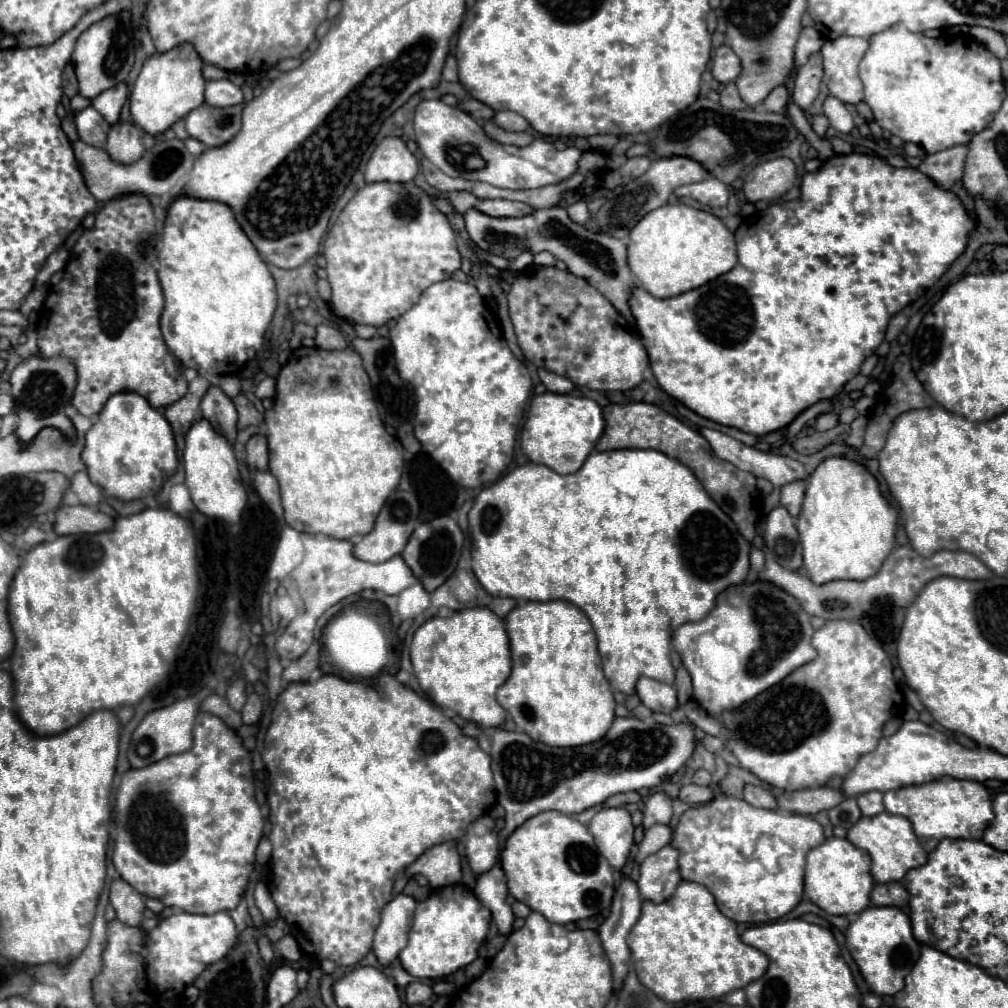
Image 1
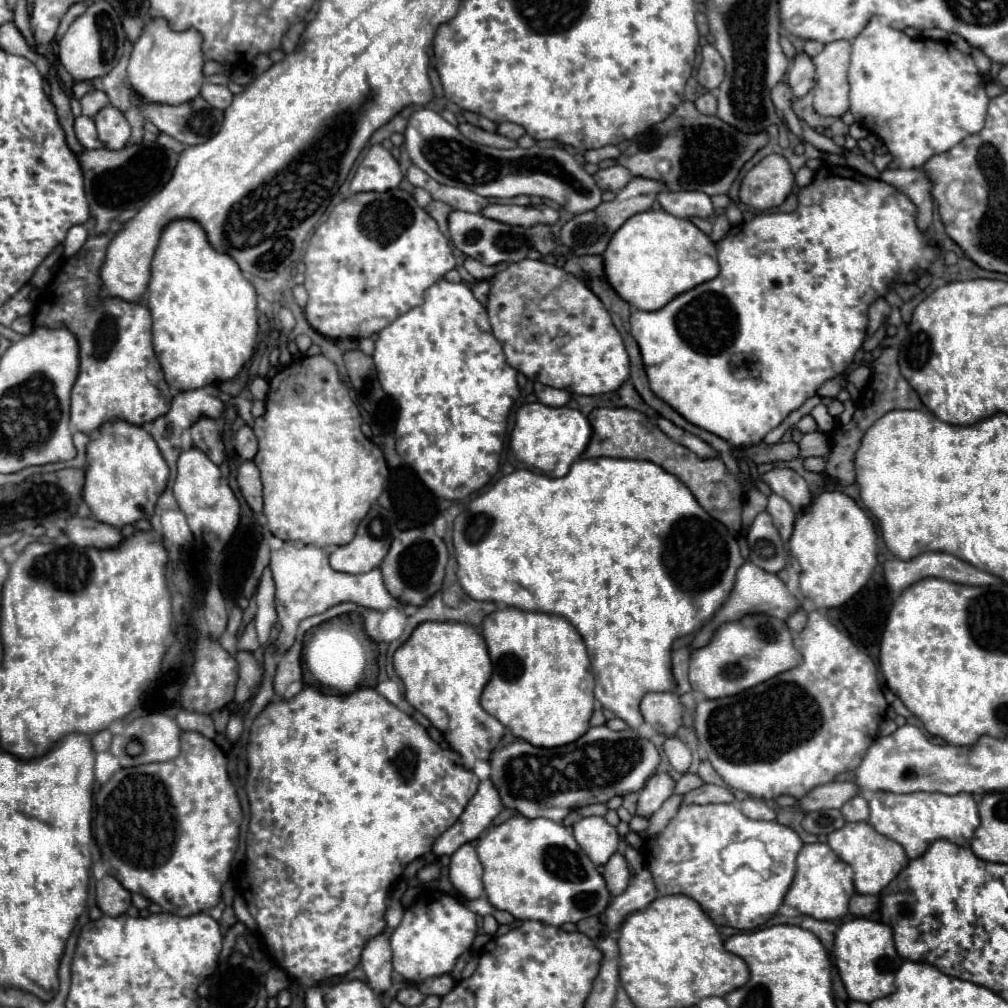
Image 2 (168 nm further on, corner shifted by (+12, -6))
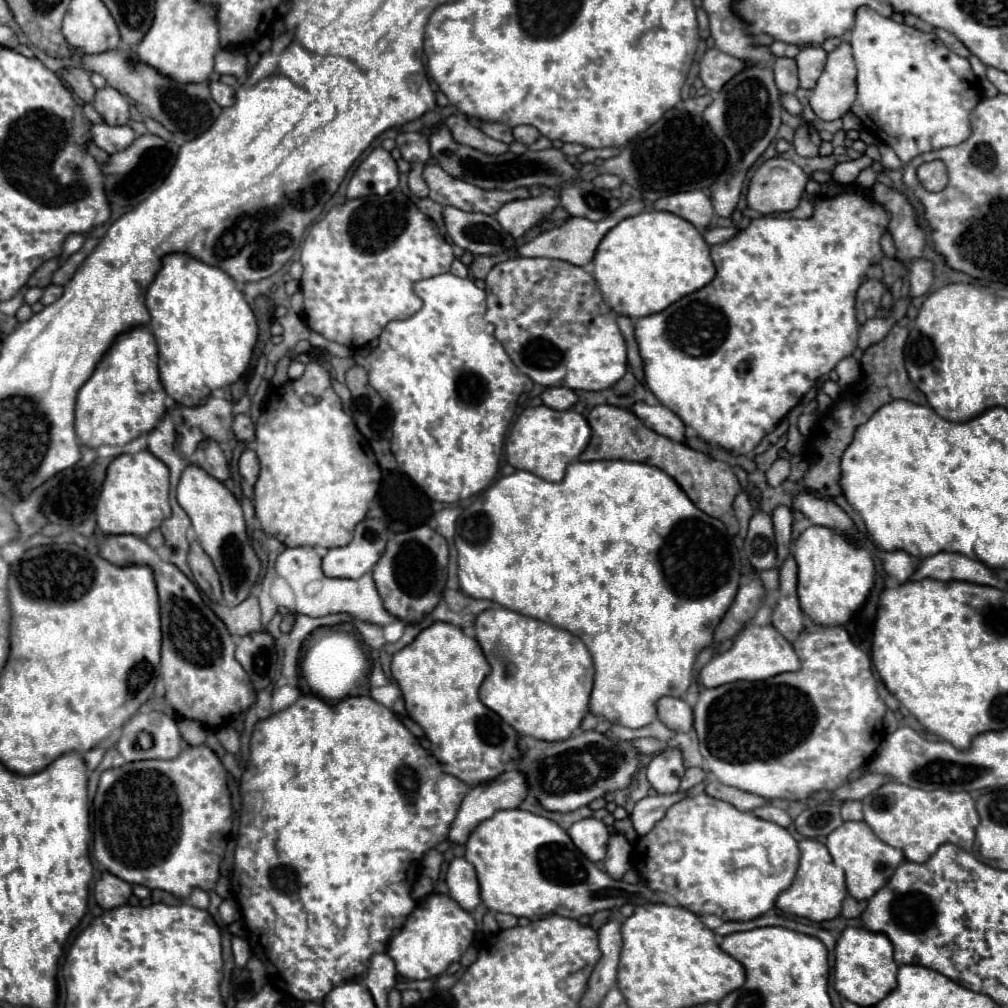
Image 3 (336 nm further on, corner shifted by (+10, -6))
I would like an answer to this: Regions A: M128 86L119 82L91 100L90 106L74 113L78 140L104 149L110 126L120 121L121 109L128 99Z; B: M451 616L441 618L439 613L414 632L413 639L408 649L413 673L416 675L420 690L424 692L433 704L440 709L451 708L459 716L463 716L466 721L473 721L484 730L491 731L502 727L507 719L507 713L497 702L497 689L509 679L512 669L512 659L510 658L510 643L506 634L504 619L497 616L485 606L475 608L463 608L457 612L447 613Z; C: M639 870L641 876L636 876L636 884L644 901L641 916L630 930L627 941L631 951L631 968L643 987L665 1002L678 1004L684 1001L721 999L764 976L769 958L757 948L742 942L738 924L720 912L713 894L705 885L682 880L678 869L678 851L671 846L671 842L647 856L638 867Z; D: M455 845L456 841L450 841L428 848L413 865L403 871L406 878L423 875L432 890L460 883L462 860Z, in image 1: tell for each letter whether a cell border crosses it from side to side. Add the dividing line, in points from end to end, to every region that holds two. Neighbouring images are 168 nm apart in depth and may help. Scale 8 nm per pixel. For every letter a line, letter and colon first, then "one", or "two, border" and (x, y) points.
A: two, border (90, 104), (100, 115), (110, 125)
B: one
C: two, border (682, 880), (676, 886), (674, 892), (663, 901), (657, 903), (649, 899), (644, 900)
D: one

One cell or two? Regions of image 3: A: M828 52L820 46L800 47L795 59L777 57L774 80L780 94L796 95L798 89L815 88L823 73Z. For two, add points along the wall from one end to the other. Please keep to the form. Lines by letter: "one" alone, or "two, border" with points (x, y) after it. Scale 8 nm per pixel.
A: two, border (794, 59), (798, 86), (800, 88)

